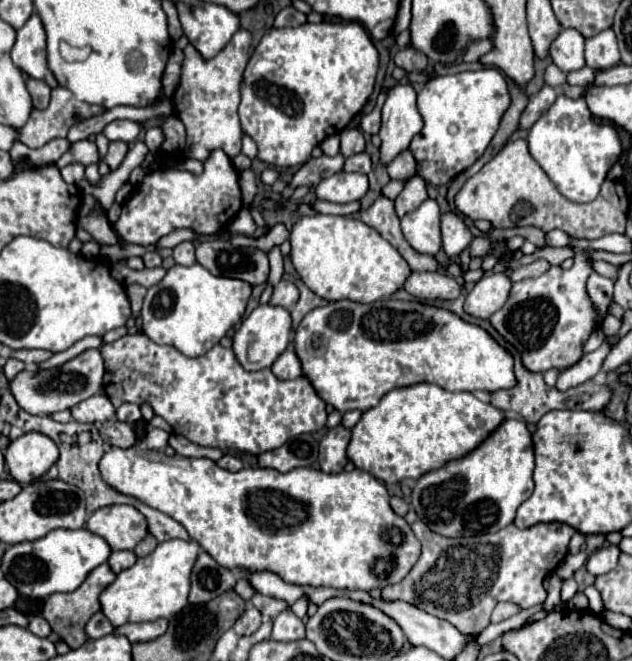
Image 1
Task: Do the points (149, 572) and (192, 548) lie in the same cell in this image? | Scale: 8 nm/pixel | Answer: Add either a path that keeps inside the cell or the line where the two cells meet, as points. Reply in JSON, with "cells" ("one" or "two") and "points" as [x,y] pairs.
{"cells":"one","points":[[170,561]]}

